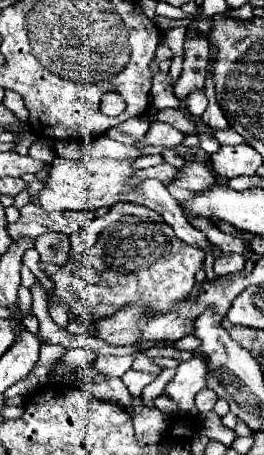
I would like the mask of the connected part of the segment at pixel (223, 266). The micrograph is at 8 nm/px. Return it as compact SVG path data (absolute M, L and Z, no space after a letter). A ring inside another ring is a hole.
M226 252L224 258L220 258L220 262L214 264L214 272L216 272L218 276L240 272L240 270L244 268L246 260L248 260L246 254L232 254L232 252Z

